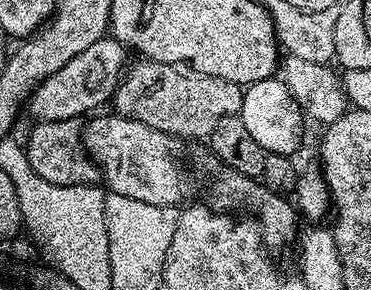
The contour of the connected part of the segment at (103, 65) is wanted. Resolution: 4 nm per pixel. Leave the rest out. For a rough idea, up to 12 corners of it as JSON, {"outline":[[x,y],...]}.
{"outline":[[103,38],[44,78],[35,121],[77,120],[113,97],[128,49]]}

